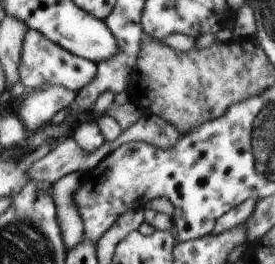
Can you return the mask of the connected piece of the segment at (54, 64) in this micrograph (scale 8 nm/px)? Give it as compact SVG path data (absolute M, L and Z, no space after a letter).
M30 29L22 46L17 72L26 91L38 89L43 85L59 85L77 94L94 80L97 74L97 65L90 60L67 52L58 43L54 44L45 35L35 29Z

